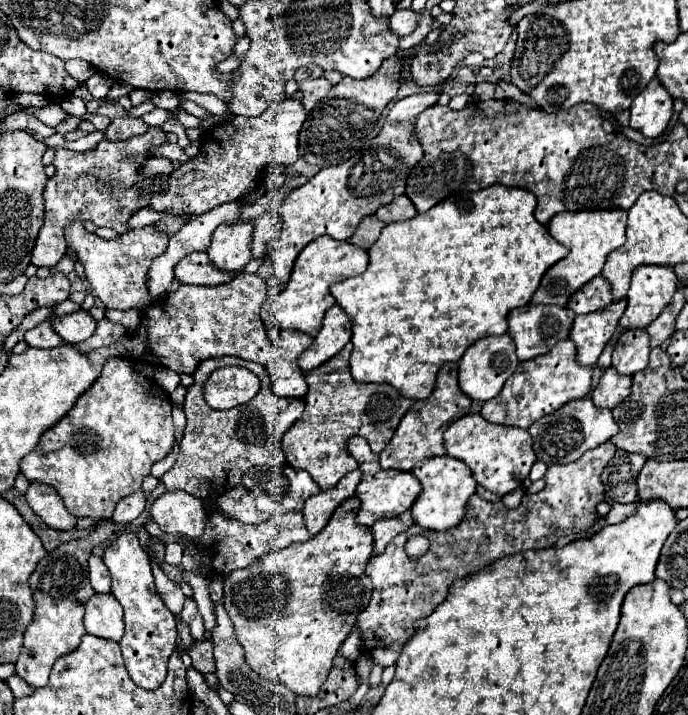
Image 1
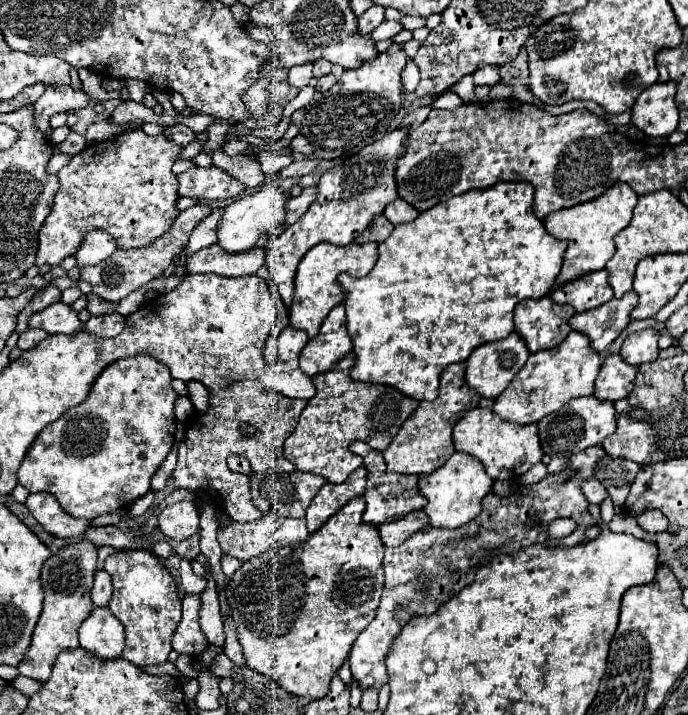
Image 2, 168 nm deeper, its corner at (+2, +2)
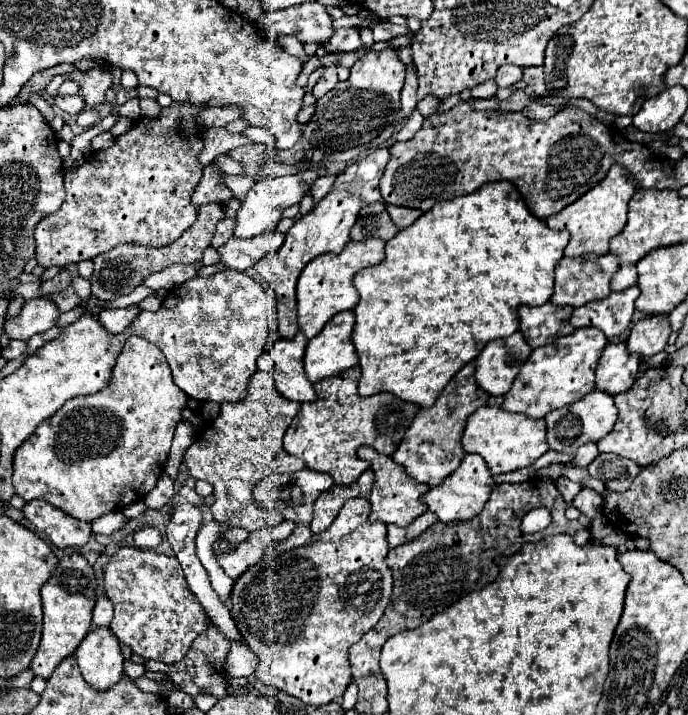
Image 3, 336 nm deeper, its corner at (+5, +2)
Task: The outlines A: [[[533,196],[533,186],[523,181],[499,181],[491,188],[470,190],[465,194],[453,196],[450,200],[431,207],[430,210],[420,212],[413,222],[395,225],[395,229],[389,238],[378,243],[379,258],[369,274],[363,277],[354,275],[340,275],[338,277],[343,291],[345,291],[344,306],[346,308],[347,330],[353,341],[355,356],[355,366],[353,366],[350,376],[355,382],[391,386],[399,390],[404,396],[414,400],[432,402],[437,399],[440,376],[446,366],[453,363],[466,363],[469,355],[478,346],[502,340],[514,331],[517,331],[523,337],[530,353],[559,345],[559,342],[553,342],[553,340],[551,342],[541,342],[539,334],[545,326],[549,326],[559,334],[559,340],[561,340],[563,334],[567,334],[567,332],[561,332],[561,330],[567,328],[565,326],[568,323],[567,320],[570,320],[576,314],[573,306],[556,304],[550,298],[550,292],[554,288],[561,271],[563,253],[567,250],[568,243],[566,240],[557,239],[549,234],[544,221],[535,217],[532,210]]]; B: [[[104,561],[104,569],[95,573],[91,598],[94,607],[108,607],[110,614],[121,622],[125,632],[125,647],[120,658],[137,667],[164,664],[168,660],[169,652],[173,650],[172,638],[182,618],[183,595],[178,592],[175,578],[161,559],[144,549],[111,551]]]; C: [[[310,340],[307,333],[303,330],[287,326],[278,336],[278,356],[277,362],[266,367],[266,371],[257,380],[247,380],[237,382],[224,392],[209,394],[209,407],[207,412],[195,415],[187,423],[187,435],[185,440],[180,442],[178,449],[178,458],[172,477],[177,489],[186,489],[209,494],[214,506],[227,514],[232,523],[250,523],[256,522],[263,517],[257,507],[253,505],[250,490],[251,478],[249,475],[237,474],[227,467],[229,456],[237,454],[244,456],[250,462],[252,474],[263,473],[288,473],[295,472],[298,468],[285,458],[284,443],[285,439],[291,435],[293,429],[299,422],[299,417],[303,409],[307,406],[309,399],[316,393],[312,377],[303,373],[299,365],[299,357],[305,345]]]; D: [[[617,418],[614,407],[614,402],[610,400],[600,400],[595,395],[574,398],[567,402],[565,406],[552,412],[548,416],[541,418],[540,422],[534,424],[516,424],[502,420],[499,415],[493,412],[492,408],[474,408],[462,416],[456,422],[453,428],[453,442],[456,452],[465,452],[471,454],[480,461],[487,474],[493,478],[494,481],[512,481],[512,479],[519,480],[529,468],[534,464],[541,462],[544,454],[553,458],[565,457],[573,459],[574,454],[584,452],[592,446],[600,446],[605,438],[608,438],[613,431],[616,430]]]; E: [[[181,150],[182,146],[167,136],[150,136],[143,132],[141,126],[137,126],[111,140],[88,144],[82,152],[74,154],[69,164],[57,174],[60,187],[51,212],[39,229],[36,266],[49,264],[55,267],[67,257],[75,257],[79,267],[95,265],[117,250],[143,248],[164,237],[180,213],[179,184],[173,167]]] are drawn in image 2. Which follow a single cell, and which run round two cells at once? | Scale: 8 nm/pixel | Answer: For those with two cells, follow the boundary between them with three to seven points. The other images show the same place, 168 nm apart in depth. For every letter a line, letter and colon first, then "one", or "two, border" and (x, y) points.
A: two, border (549, 295), (536, 299), (524, 299), (513, 309), (513, 325), (515, 330)
B: two, border (104, 569), (110, 578), (112, 587), (108, 606)
C: two, border (259, 378), (266, 387), (276, 390), (285, 396), (308, 400)
D: two, border (538, 423), (538, 438), (544, 453)
E: two, border (118, 249), (106, 231), (97, 229), (85, 235), (74, 256)

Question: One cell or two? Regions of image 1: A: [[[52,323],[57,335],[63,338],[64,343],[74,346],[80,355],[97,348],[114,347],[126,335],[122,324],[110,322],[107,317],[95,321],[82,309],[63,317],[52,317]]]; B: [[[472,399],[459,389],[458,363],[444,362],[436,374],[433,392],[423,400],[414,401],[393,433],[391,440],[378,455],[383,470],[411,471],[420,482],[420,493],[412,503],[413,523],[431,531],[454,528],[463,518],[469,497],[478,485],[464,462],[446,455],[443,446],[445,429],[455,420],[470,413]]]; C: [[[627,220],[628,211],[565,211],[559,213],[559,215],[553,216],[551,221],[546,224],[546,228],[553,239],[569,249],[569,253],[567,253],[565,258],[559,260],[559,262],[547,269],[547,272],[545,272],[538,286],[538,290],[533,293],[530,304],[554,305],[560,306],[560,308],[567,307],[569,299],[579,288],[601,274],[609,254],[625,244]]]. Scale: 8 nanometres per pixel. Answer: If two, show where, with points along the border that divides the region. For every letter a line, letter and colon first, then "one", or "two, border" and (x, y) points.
A: two, border (97, 321), (92, 334), (75, 346)
B: two, border (445, 455), (434, 455), (420, 459), (409, 470)
C: one

